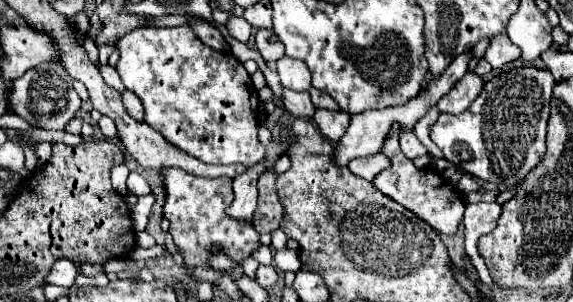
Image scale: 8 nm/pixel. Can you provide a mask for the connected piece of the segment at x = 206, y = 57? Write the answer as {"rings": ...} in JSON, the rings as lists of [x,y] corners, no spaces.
{"rings":[[[145,26],[125,34],[117,42],[121,54],[117,72],[127,86],[135,92],[145,106],[145,122],[163,134],[173,146],[185,150],[187,154],[199,158],[205,164],[245,164],[253,166],[265,156],[265,148],[259,142],[259,96],[253,88],[251,76],[243,64],[229,52],[219,52],[205,46],[197,34],[187,26],[177,28],[155,28]]]}

